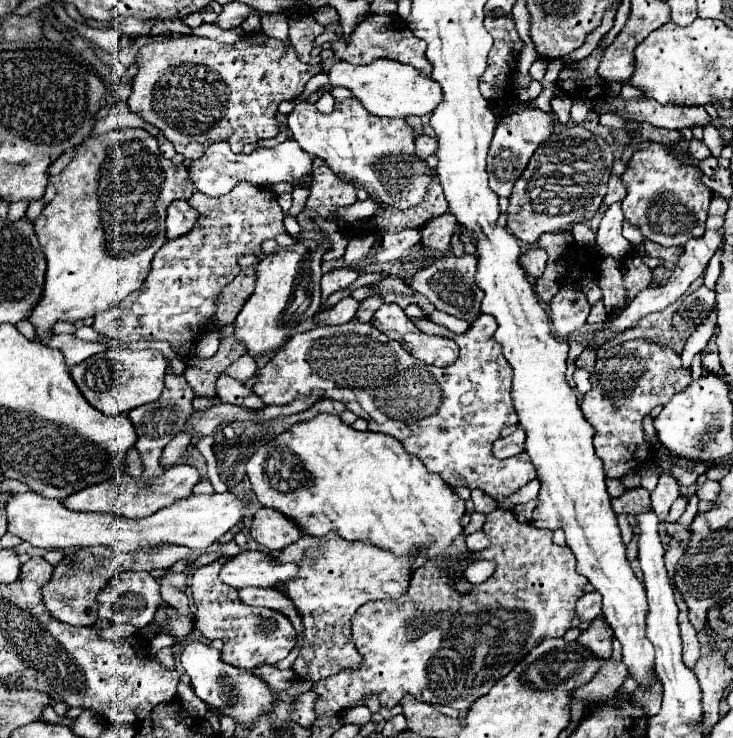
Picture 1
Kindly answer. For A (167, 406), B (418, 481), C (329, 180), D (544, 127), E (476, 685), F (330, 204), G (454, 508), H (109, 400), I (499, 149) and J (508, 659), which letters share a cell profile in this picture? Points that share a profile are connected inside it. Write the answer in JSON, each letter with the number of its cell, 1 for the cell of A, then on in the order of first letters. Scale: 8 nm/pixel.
{"A":1,"B":2,"C":3,"D":4,"E":5,"F":3,"G":2,"H":6,"I":4,"J":5}

